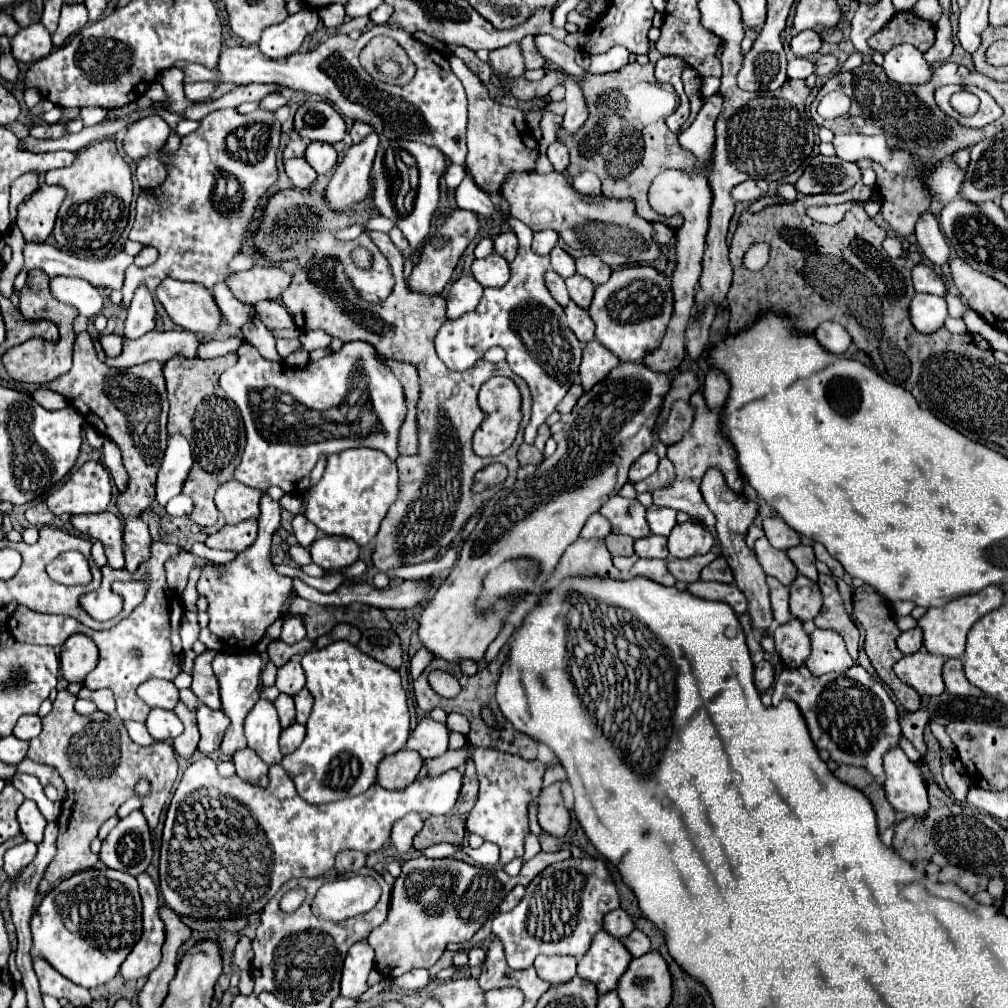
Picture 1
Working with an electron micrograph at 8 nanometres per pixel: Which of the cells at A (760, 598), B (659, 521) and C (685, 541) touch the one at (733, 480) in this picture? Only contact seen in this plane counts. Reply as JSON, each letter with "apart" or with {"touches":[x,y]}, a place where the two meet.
{"A":{"touches":[726,484]},"B":{"touches":[665,507]},"C":{"touches":[701,523]}}

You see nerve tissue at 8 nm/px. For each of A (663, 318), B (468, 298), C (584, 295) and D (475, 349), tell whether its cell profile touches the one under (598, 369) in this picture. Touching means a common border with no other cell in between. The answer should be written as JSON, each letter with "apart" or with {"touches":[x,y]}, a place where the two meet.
{"A":{"touches":[607,348]},"B":"apart","C":"apart","D":{"touches":[580,363]}}

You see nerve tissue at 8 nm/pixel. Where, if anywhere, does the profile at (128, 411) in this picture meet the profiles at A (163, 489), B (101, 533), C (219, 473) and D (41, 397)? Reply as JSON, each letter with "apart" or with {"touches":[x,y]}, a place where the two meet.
{"A":{"touches":[159,468]},"B":{"touches":[123,546]},"C":{"touches":[165,383]},"D":{"touches":[57,392]}}

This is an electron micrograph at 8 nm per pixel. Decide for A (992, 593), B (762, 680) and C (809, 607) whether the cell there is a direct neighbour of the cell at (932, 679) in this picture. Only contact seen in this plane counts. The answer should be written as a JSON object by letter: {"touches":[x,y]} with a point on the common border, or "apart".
{"A":{"touches":[933,654]},"B":"apart","C":"apart"}

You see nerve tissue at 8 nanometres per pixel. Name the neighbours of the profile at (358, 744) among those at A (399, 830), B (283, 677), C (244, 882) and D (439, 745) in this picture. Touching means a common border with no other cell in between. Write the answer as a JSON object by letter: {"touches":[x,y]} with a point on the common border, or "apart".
{"A":"apart","B":{"touches":[304,672]},"C":{"touches":[320,803]},"D":{"touches":[407,739]}}

